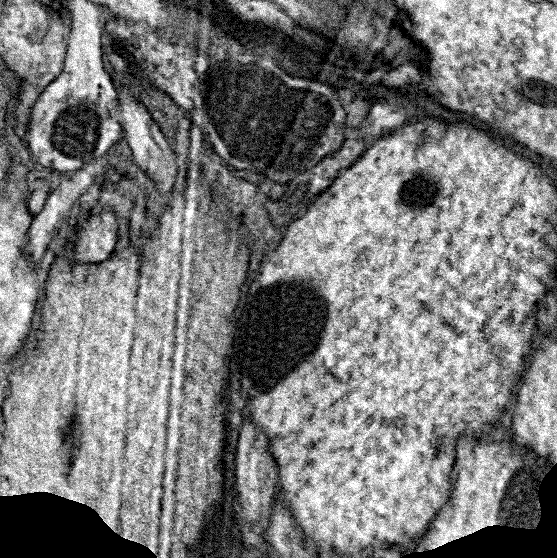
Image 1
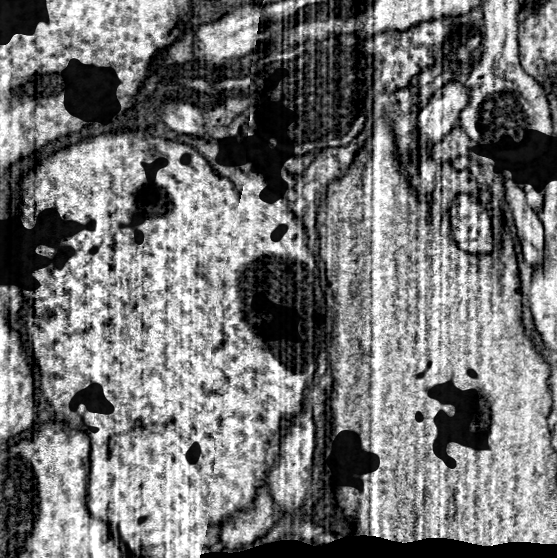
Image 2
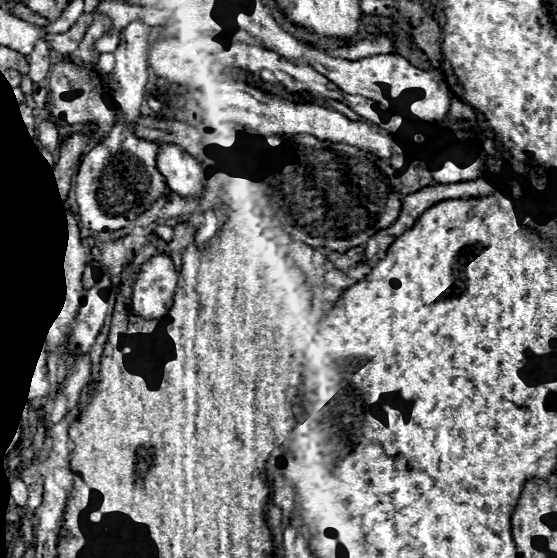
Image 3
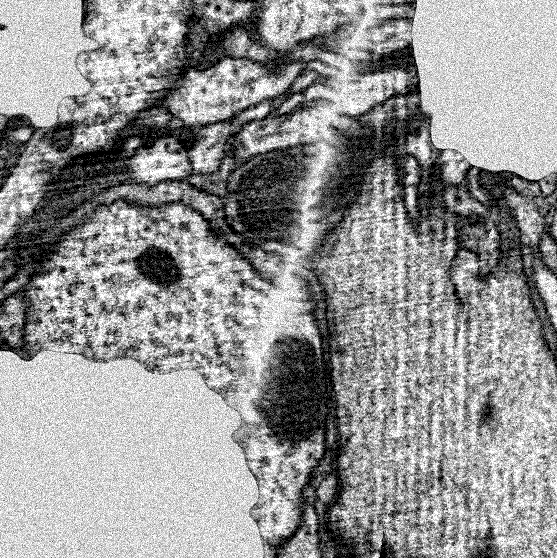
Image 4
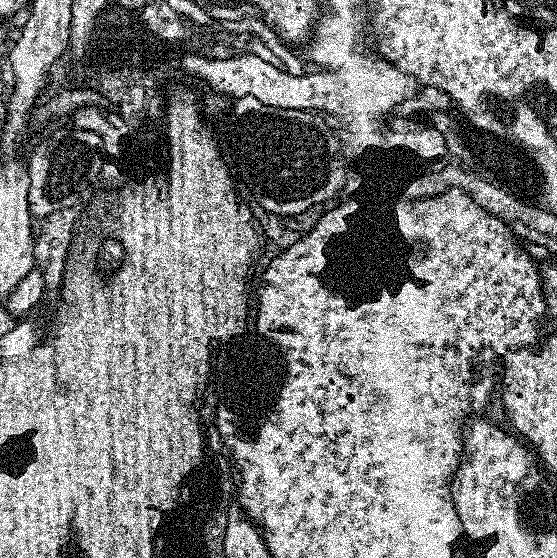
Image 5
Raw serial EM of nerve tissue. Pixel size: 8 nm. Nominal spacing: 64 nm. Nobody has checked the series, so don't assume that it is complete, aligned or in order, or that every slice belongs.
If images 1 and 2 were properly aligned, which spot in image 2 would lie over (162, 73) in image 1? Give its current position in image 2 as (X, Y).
(421, 57)

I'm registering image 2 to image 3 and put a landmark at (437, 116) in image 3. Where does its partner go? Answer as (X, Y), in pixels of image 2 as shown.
(194, 65)

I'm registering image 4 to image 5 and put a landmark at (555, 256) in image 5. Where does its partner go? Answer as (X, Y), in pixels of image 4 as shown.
(17, 277)

